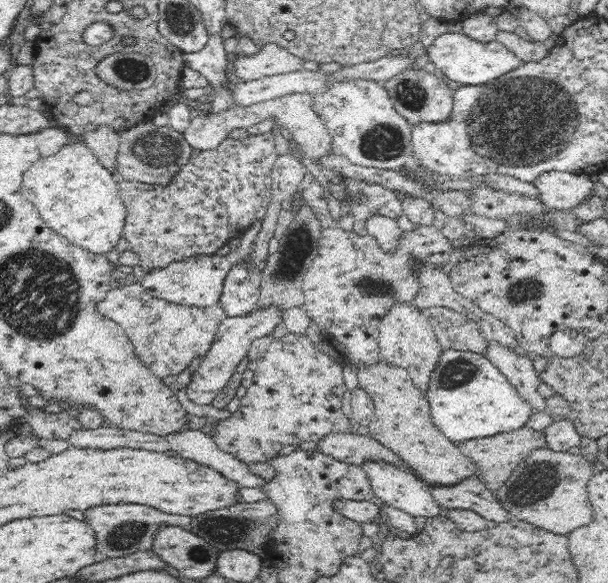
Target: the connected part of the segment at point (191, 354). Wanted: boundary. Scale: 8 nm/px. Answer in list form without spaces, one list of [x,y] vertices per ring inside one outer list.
[[[137,283],[109,290],[102,302],[97,304],[97,311],[123,328],[134,345],[137,357],[146,368],[153,372],[155,377],[159,377],[161,380],[167,376],[177,377],[191,365],[193,360],[205,359],[213,345],[219,326],[219,323],[213,320],[204,308],[159,300]]]

